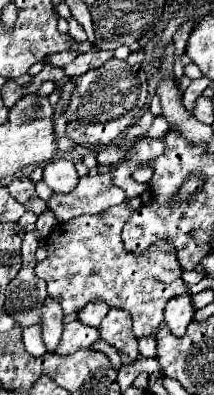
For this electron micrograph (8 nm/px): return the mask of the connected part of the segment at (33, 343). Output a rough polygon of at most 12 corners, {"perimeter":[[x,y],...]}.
{"perimeter":[[24,328],[24,346],[32,356],[46,354],[42,328]]}

